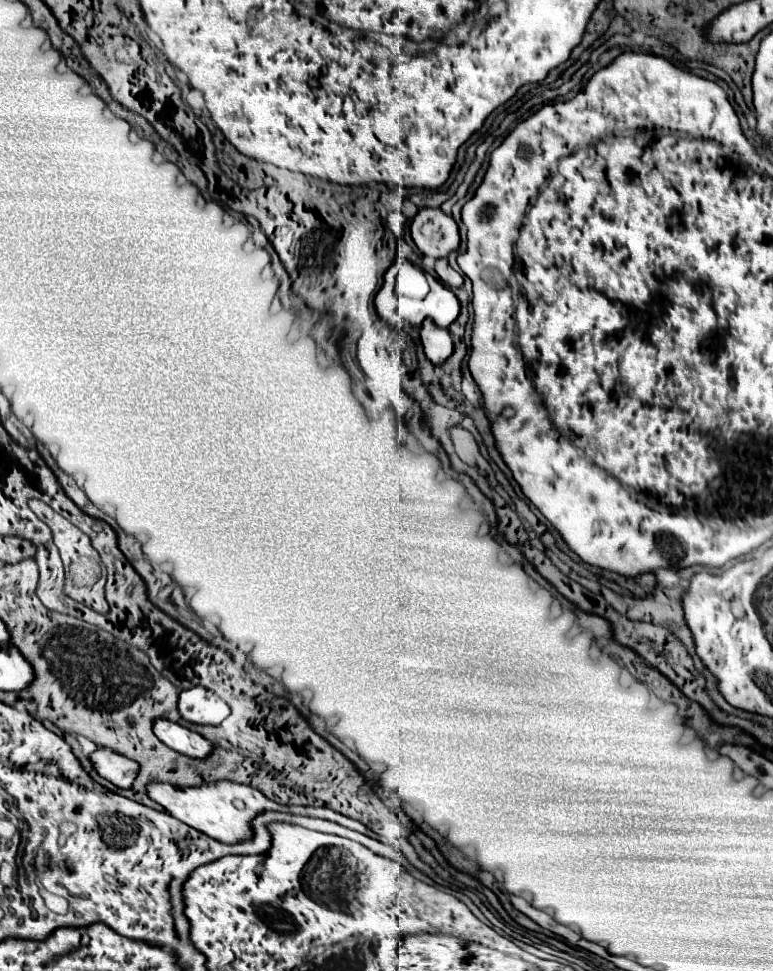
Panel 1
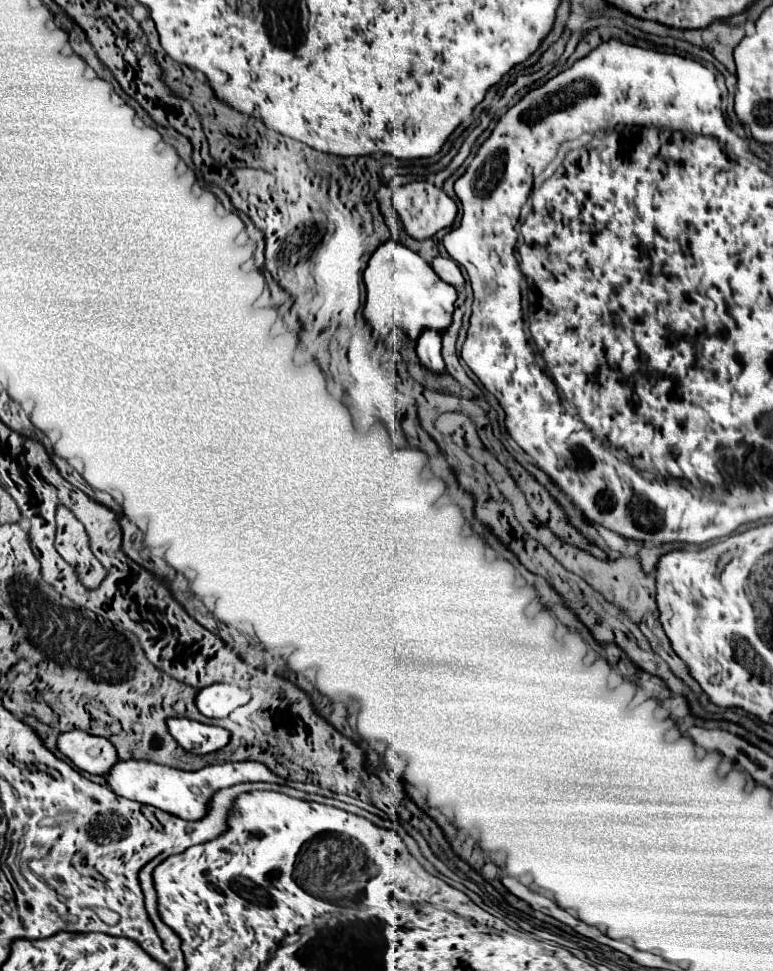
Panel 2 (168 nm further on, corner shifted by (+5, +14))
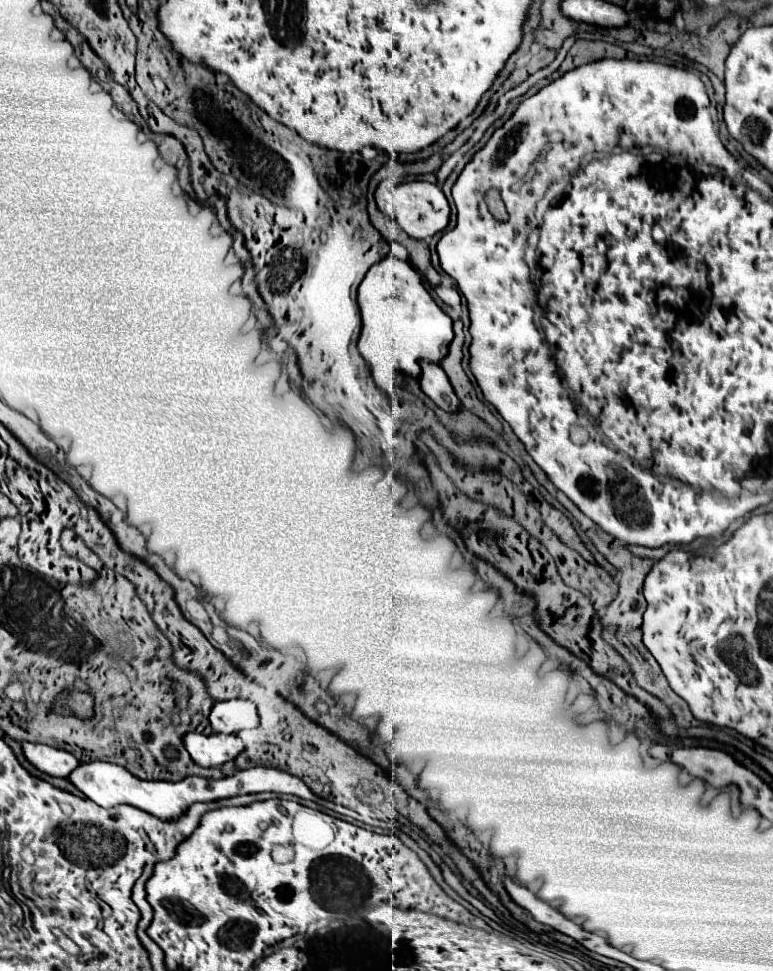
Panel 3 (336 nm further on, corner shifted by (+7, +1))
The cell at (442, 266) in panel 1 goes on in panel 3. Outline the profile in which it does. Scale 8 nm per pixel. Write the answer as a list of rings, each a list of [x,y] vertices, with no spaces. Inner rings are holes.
[[[437,286],[435,288],[435,292],[437,292],[437,296],[447,304],[447,306],[459,306],[461,304],[461,294],[455,290],[455,288],[451,288],[451,286]]]

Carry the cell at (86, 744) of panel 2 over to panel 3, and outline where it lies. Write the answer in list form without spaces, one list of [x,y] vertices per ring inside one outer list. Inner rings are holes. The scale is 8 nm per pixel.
[[[21,742],[23,756],[27,762],[31,762],[37,770],[41,770],[47,776],[61,776],[65,778],[71,770],[79,766],[73,754],[47,746],[47,744],[33,744],[33,742]]]

